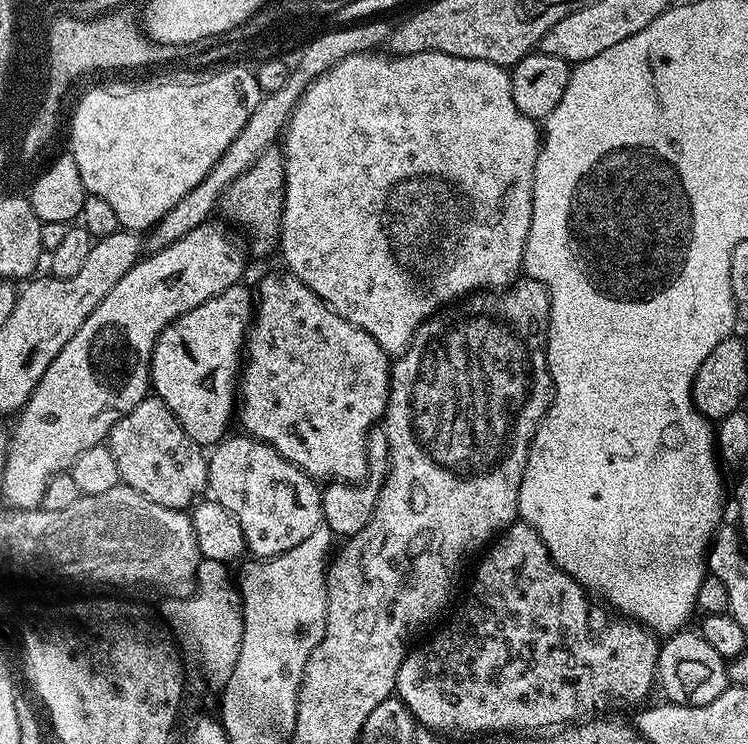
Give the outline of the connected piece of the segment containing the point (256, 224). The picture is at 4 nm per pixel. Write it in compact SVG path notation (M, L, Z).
M279 151L263 152L238 178L230 182L220 196L219 211L224 211L236 224L244 224L248 236L252 239L252 248L258 255L264 256L277 247L280 238L280 223L284 213L284 158Z

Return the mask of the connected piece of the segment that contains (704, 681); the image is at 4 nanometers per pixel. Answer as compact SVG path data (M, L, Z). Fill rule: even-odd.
M688 631L673 632L661 643L656 663L658 688L668 695L665 697L671 703L706 706L706 702L714 702L722 690L730 687L728 664L718 654L718 650L714 650L714 646L710 646L710 642L700 636L699 631Z

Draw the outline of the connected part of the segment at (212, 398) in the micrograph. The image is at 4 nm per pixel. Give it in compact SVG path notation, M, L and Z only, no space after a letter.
M243 283L235 284L226 289L222 294L218 294L214 298L210 298L206 302L202 302L202 306L194 306L194 310L190 310L186 314L182 314L174 322L170 322L160 331L160 336L156 339L156 345L152 351L152 363L150 365L150 388L155 395L159 396L162 402L166 402L166 406L170 406L170 410L178 418L178 422L182 426L182 430L186 430L186 434L190 434L190 438L194 438L194 442L201 446L215 446L229 435L231 424L234 424L234 413L238 408L238 377L242 371L242 357L246 347L246 337L248 334L248 326L252 323L254 315L254 292L250 287L244 288Z

